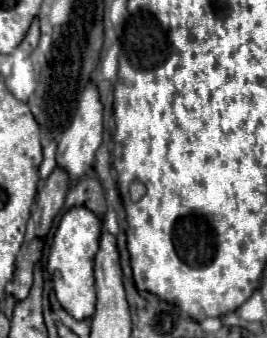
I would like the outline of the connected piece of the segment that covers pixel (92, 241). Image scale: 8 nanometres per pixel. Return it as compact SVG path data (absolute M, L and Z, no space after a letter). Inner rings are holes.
M84 206L70 208L54 234L50 246L50 256L46 270L54 278L54 292L62 308L76 320L90 318L96 306L96 288L94 288L94 256L100 248L100 220L94 212ZM60 274L60 278L58 278Z

